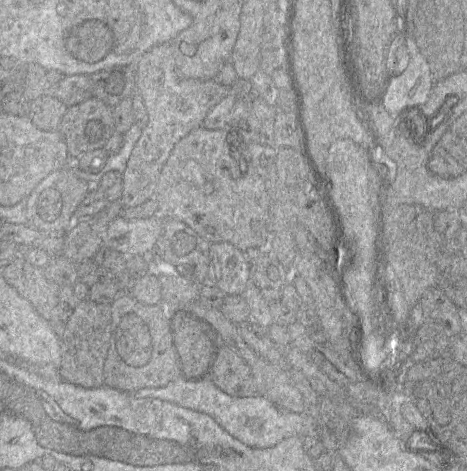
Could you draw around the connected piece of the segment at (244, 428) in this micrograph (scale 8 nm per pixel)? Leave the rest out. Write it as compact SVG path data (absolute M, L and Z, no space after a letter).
M178 378L162 387L141 388L133 392L132 395L136 398L157 398L208 414L233 437L254 448L269 448L285 438L305 437L319 430L316 407L311 407L299 414L293 413L277 407L258 393L249 397L231 396L217 387L211 379L188 382Z

